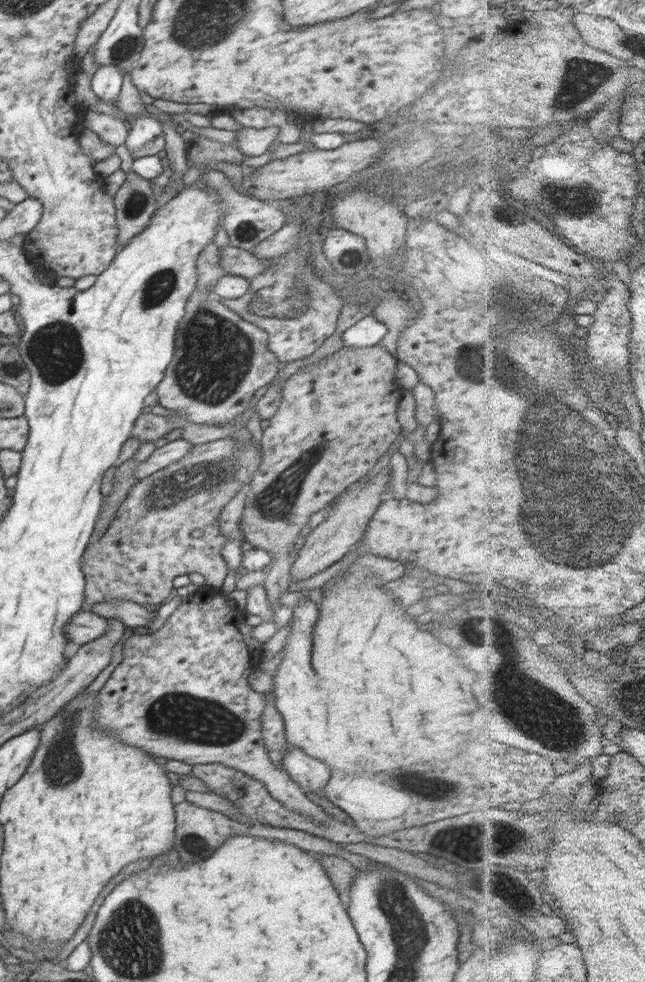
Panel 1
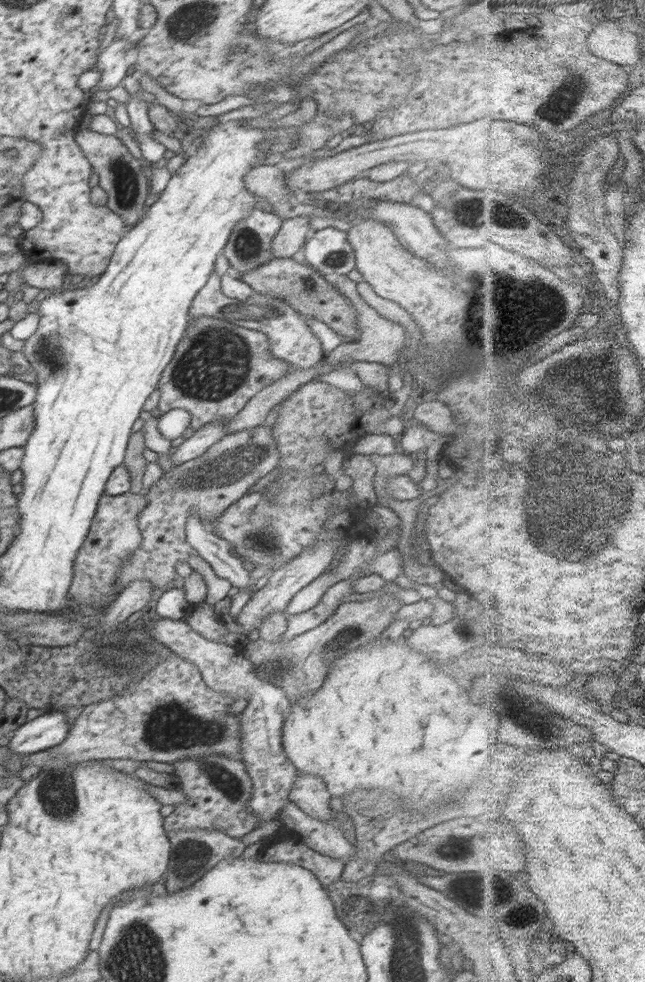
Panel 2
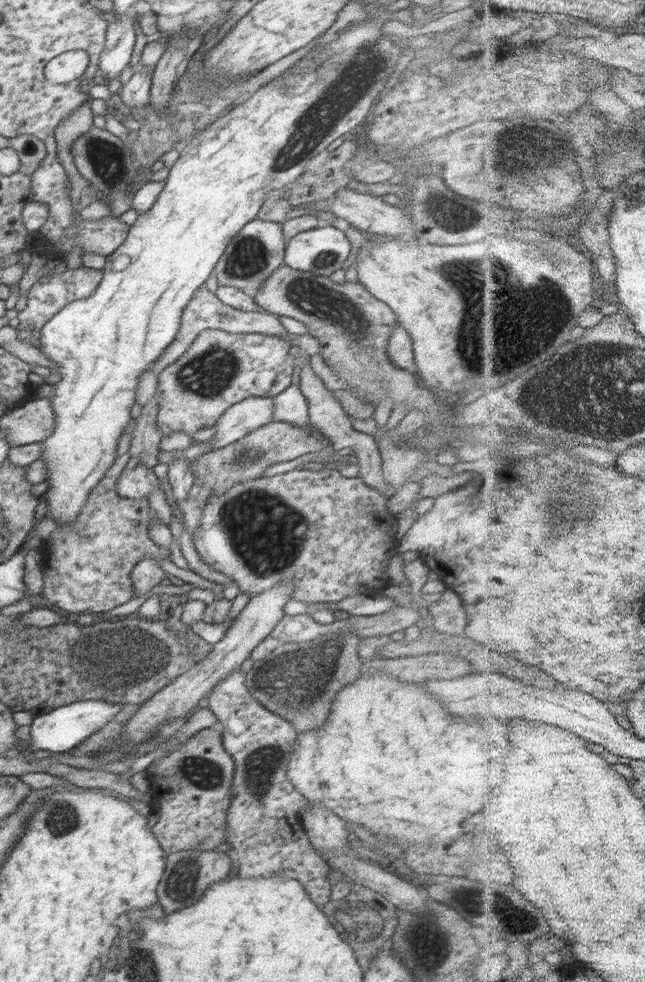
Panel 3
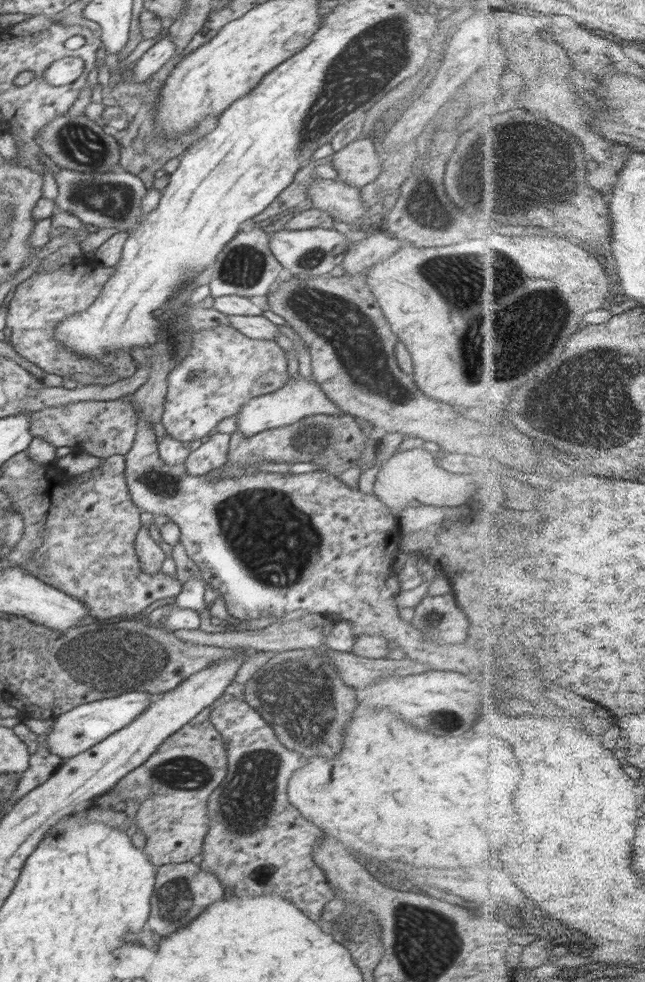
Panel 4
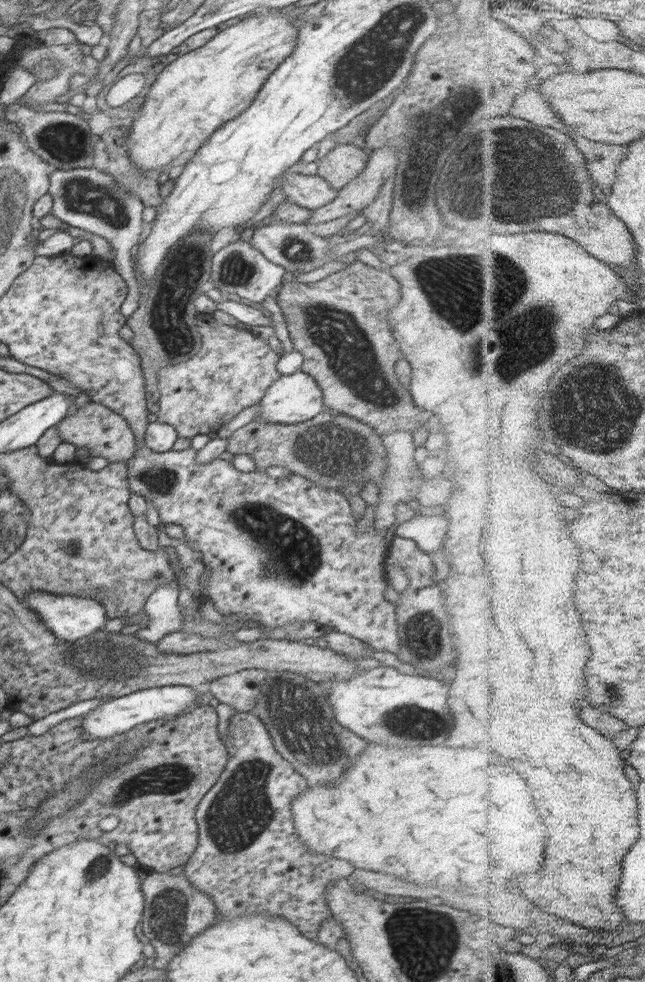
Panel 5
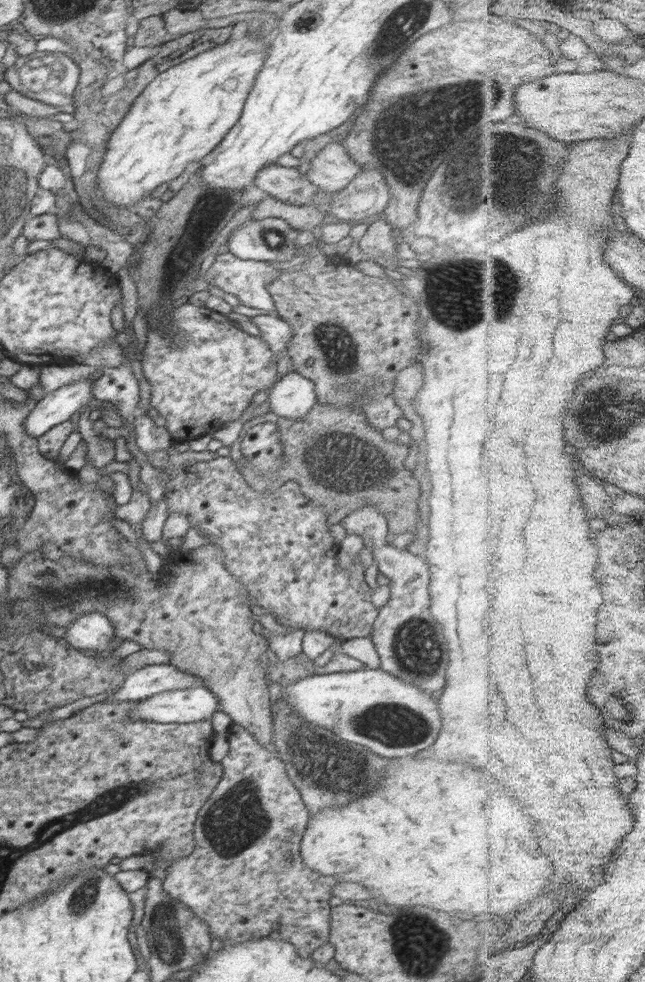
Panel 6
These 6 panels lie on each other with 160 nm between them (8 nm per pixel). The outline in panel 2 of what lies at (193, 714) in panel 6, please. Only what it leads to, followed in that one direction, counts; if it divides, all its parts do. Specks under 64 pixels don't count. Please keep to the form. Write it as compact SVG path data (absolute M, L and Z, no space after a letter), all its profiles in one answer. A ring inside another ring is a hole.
M54 711L25 722L14 731L8 747L13 755L29 755L42 752L61 744L75 721L67 719L66 713Z

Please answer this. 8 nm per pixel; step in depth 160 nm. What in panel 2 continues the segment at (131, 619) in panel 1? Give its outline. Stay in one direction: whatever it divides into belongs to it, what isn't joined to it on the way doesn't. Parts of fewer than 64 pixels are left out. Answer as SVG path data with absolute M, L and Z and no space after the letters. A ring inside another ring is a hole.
M160 617L154 622L144 618L142 624L146 625L152 636L164 646L188 662L193 662L208 688L225 692L236 699L246 698L248 704L241 714L245 725L241 730L241 760L251 778L249 810L254 812L257 818L261 818L262 822L278 818L279 810L287 804L291 787L298 775L297 768L283 749L283 724L291 709L291 702L285 691L258 678L253 673L252 662L243 653L236 651L231 642L219 643L207 639L183 619L170 620Z

